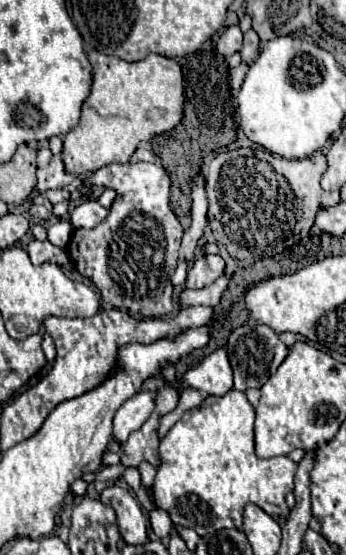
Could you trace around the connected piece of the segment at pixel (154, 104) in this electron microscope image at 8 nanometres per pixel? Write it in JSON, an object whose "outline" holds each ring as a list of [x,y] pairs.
{"outline":[[[97,50],[87,56],[93,66],[91,94],[83,102],[79,124],[67,132],[61,152],[65,172],[73,176],[85,176],[115,162],[129,162],[139,142],[175,128],[183,116],[183,74],[177,60],[149,54],[139,62],[125,62]]]}

